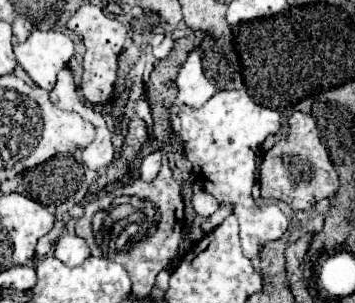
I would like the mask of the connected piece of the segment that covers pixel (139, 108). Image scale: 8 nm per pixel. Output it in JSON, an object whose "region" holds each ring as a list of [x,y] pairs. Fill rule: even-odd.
{"region":[[[137,99],[135,101],[135,113],[137,117],[141,117],[145,123],[147,123],[147,129],[151,133],[151,125],[153,125],[153,119],[151,119],[151,111],[149,111],[149,105],[145,99]]]}

